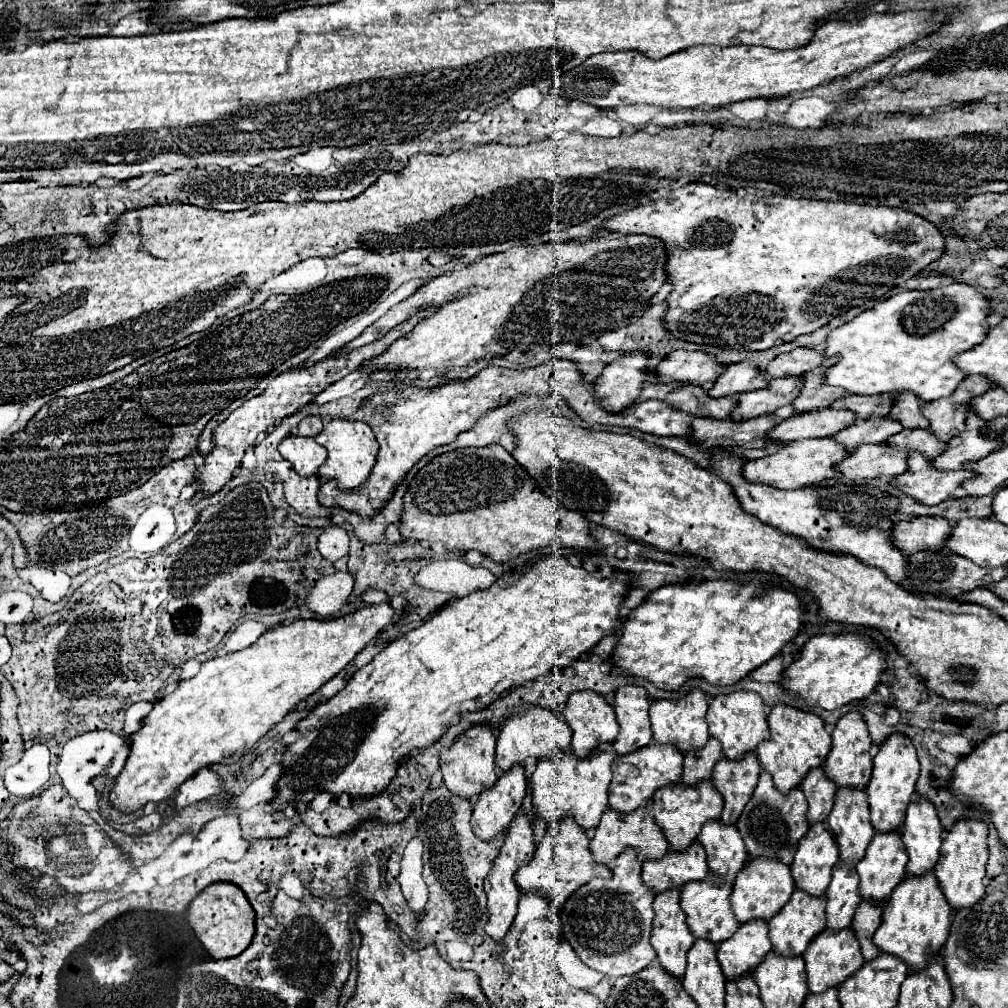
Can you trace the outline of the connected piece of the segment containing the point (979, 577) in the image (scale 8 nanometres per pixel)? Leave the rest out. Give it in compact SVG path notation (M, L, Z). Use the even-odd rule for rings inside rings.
M944 547L934 549L934 551L918 551L918 553L908 557L908 565L910 565L910 573L908 573L910 583L916 589L928 591L928 593L946 591L950 595L956 595L958 591L972 591L976 587L986 587L990 583L1004 579L1004 575L1006 575L1006 567L980 567L980 565L972 563L970 559L964 559L956 553L950 553Z

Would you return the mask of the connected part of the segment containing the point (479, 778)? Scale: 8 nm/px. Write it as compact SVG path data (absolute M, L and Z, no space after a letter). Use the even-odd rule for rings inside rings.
M476 725L468 729L464 735L460 735L452 747L442 751L440 755L440 771L444 775L444 785L454 795L460 795L464 799L472 799L480 795L480 791L492 787L496 783L496 765L494 765L494 747L496 737L494 731L488 725Z

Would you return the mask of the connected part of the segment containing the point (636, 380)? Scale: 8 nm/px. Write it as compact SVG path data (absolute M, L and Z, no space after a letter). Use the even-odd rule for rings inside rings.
M624 353L620 359L608 363L594 381L594 395L606 411L620 413L640 395L642 383L650 373L644 371L648 361L646 353Z

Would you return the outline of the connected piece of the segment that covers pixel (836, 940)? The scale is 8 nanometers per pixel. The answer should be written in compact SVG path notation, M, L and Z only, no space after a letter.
M842 929L838 933L824 931L822 935L818 935L808 945L808 949L804 951L802 959L806 963L808 989L810 989L810 993L816 993L816 995L818 993L824 993L826 989L840 987L840 983L844 983L848 977L852 977L864 965L864 959L862 959L860 947L858 947L858 941L854 939L854 935L852 935L850 929Z

